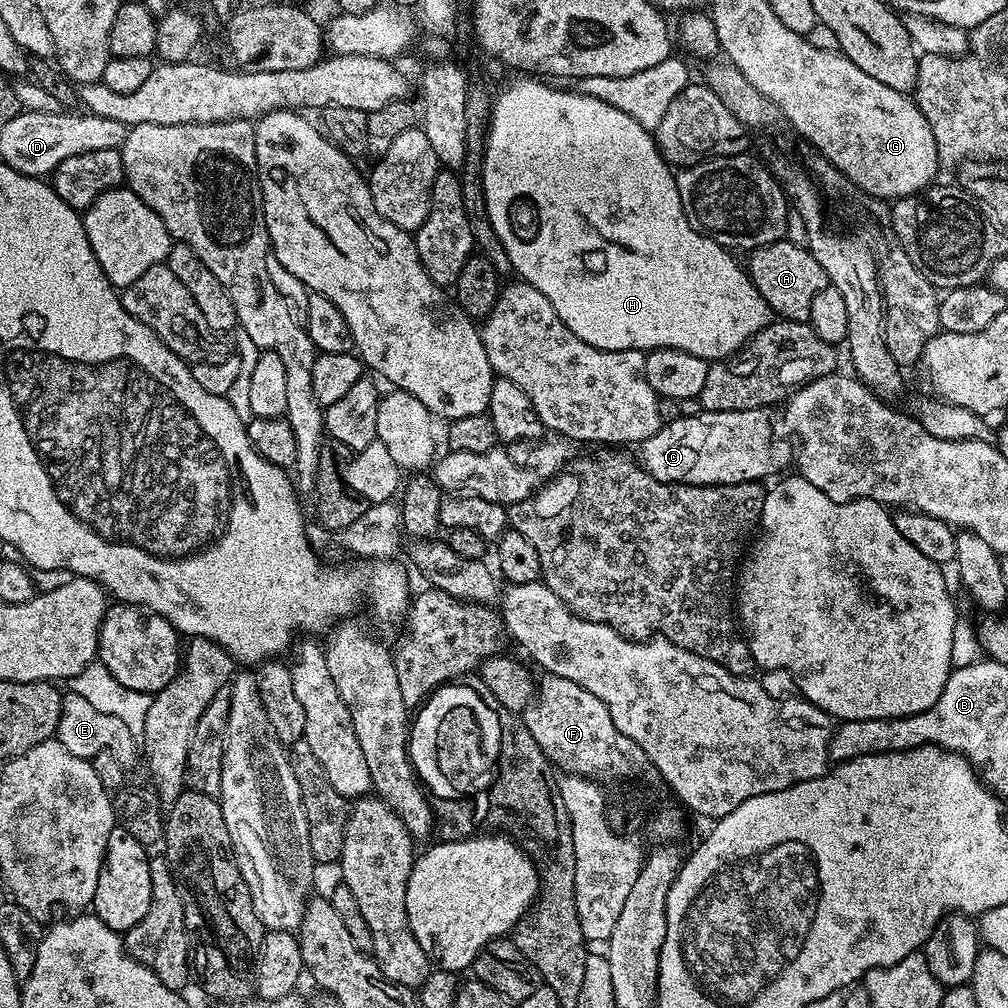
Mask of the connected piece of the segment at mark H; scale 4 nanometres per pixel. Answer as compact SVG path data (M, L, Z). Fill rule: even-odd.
M520 74L515 78L517 80L510 81L500 93L496 92L492 101L492 117L489 119L488 137L485 138L484 171L481 174L486 213L494 233L509 255L513 273L523 283L546 294L558 318L562 318L562 322L566 322L566 326L570 326L570 330L574 330L582 342L590 342L590 346L611 352L673 348L711 362L732 356L767 324L772 323L772 307L766 298L762 298L762 294L758 294L745 265L741 261L739 264L732 257L735 255L719 239L693 228L686 218L673 169L665 162L656 145L656 137L649 129L638 126L630 114L622 114L622 110L614 110L614 106L598 102L598 98L583 96L575 90L567 92L564 88L551 88L548 85L551 83L532 74Z

